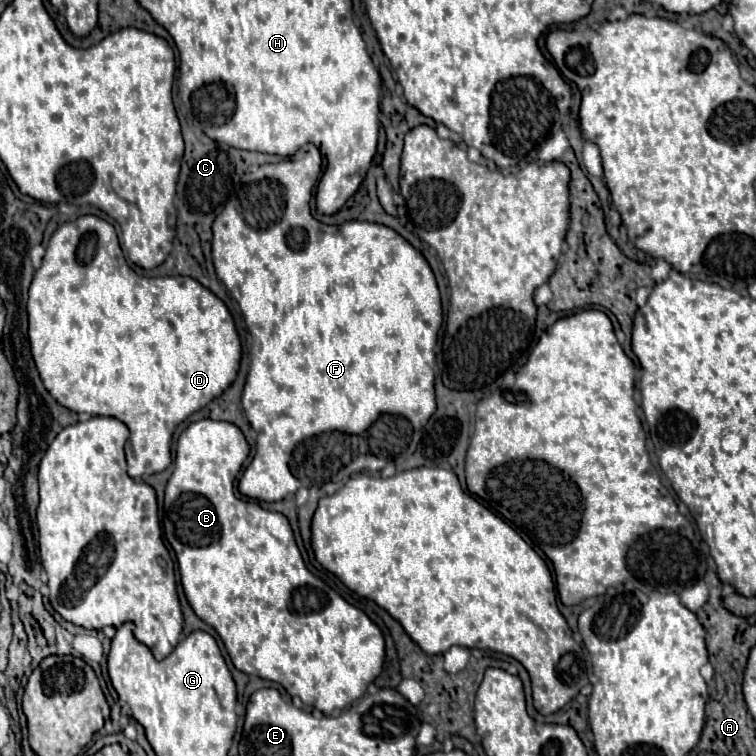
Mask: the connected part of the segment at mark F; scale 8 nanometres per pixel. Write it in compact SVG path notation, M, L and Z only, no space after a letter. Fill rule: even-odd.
M320 152L308 154L296 160L284 160L278 164L262 164L242 176L242 188L234 200L226 204L226 208L216 216L212 224L212 260L218 278L228 288L232 298L240 304L246 326L252 334L252 352L250 352L250 372L246 378L246 386L242 392L242 406L248 414L252 428L258 432L256 440L256 456L252 458L250 466L244 470L238 490L244 496L264 500L264 502L278 502L288 494L294 494L298 488L320 488L326 482L344 482L354 472L364 470L380 470L386 462L404 460L414 454L424 426L428 424L430 416L436 412L436 398L434 398L434 346L438 338L438 330L442 326L442 304L440 292L436 286L434 272L426 258L398 232L388 226L374 224L374 222L344 222L340 226L322 224L312 218L310 198L312 188L322 172L322 156Z

